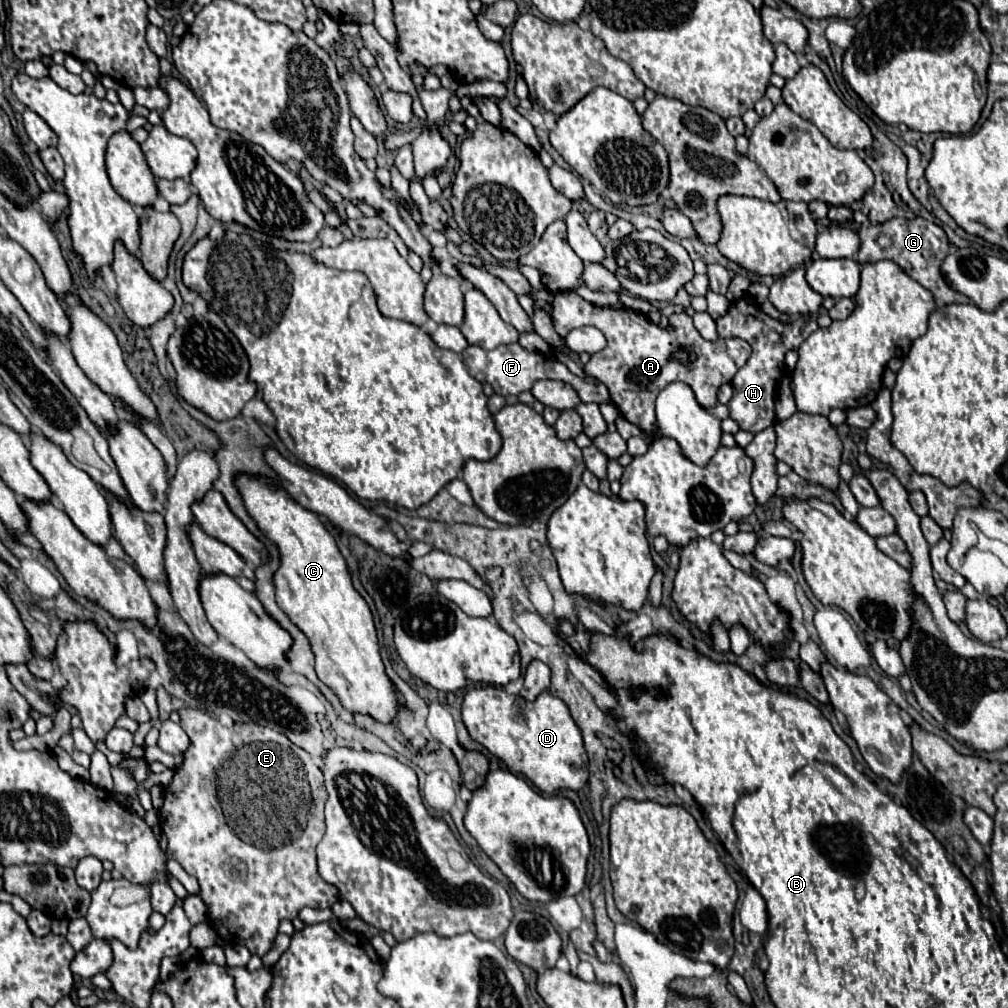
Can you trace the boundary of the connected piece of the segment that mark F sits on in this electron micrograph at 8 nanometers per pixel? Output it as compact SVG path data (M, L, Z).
M511 343L511 345L501 345L493 351L487 351L483 347L477 347L477 345L469 345L463 353L461 353L463 361L467 363L467 369L469 373L481 381L481 383L489 383L495 393L507 397L507 395L519 395L523 391L529 391L537 381L541 379L559 379L559 381L567 381L571 383L581 401L583 403L601 403L601 401L609 401L609 393L605 389L605 385L591 385L591 383L585 383L581 377L573 375L563 363L559 363L557 359L553 357L547 357L543 353L531 353L531 351L525 351L519 343Z

